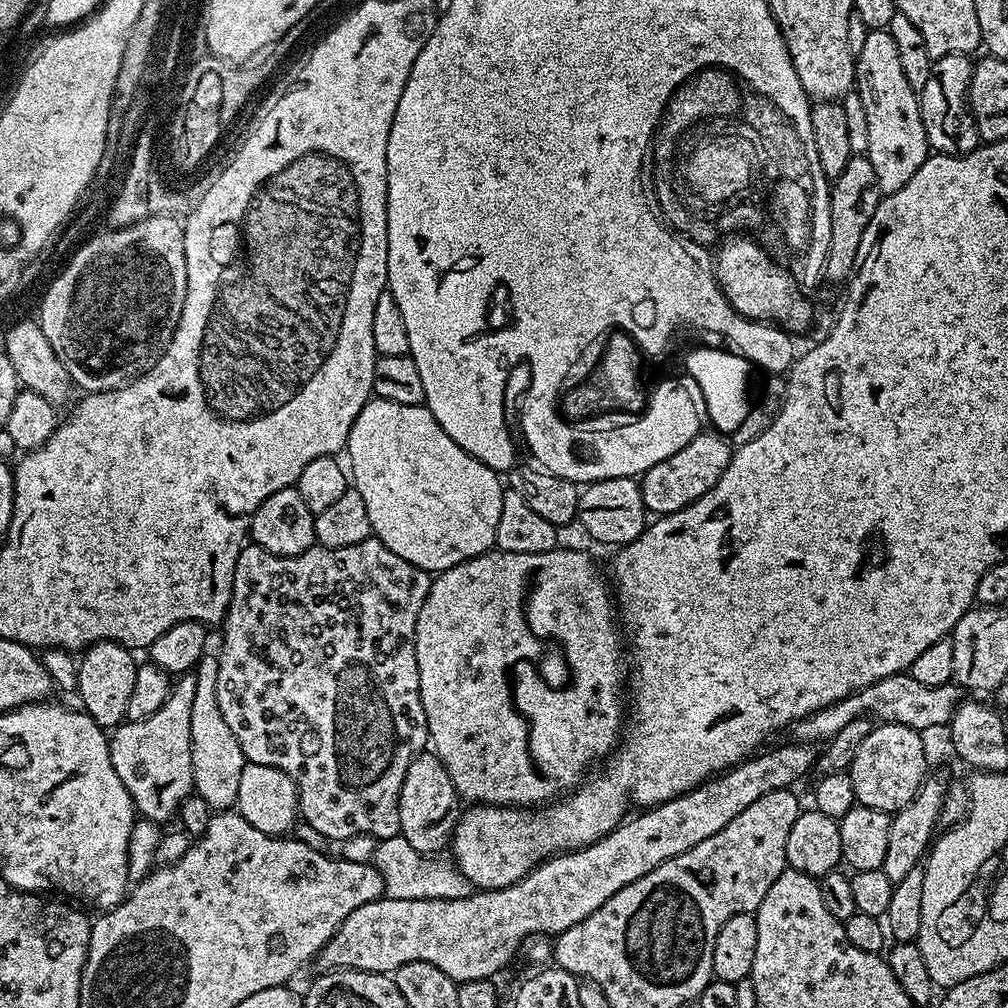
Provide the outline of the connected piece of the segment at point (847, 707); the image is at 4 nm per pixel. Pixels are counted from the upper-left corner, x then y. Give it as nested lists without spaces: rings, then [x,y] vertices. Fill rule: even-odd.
[[[899,672],[893,676],[882,678],[865,688],[859,688],[854,694],[850,694],[806,718],[795,721],[790,728],[791,739],[810,745],[815,745],[816,740],[826,742],[834,734],[838,734],[838,730],[842,730],[842,726],[846,726],[854,718],[865,714],[885,724],[901,724],[924,734],[927,733],[927,728],[940,728],[943,724],[944,727],[951,725],[956,708],[965,699],[965,696],[965,689],[955,682],[942,686],[922,686],[922,682],[918,682],[908,672]]]

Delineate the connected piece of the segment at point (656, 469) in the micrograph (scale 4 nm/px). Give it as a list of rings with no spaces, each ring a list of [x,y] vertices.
[[[697,432],[693,440],[686,442],[686,446],[678,450],[678,454],[662,458],[662,462],[650,466],[650,470],[646,470],[644,475],[639,477],[645,509],[656,516],[665,516],[690,506],[690,502],[702,498],[702,494],[706,494],[706,490],[713,488],[718,478],[722,478],[722,470],[726,470],[733,451],[733,445],[720,432]]]

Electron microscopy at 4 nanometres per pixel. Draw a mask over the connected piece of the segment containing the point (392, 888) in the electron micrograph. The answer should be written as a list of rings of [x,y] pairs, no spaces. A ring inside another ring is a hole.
[[[391,836],[379,841],[371,858],[372,865],[382,874],[384,896],[415,900],[457,900],[472,895],[474,886],[451,861],[424,857],[414,850],[404,836]]]

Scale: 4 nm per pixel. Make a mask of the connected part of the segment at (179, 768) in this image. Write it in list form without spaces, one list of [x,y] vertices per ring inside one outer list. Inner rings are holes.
[[[184,674],[171,685],[166,702],[154,714],[143,720],[128,720],[110,736],[110,758],[122,786],[132,799],[141,817],[148,820],[168,820],[177,815],[183,802],[193,795],[192,743],[190,742],[190,710],[194,706],[196,678]]]

